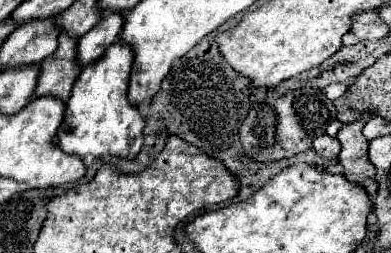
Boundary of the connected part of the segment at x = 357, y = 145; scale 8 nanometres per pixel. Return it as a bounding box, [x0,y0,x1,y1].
[337,114,375,184]

